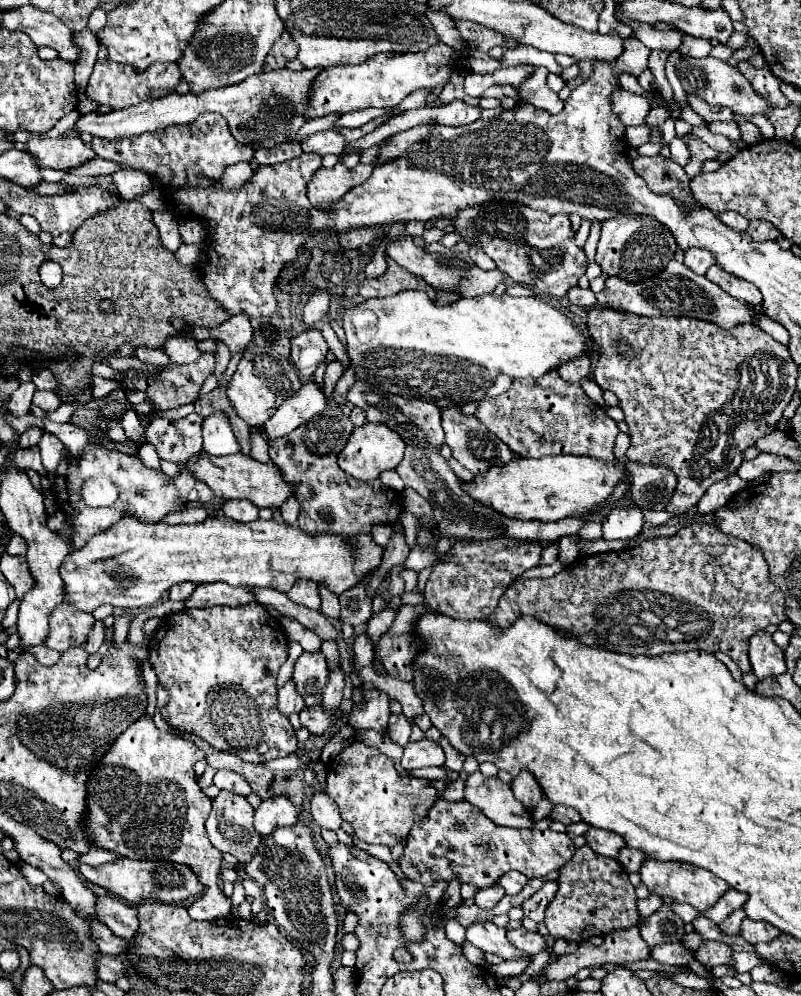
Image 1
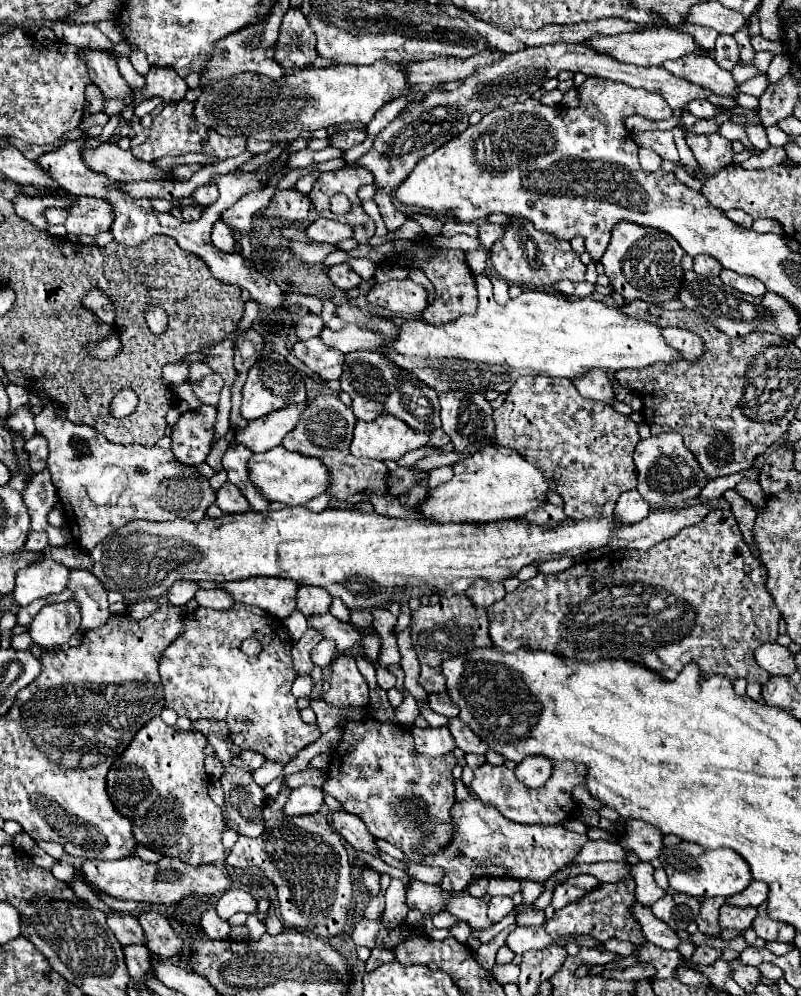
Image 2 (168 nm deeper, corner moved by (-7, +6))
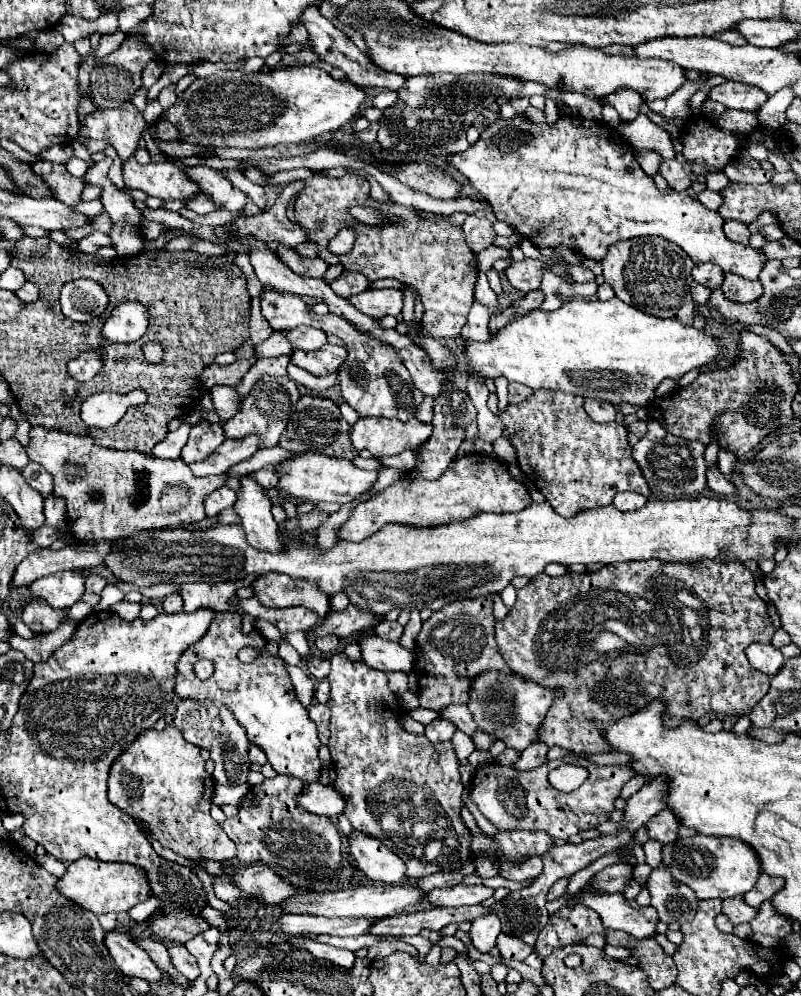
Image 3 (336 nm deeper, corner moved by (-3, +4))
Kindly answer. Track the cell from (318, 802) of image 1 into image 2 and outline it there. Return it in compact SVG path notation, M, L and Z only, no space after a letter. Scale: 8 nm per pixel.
M329 810L329 820L333 822L335 830L353 846L363 852L369 852L373 856L379 854L379 848L375 846L375 838L365 828L359 816L347 812L347 810Z

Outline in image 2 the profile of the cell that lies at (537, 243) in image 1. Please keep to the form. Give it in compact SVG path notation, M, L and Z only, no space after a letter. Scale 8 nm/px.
M509 218L503 226L503 238L491 248L491 260L495 270L509 282L521 286L553 286L561 280L581 282L585 280L585 264L569 242L535 230L525 218Z

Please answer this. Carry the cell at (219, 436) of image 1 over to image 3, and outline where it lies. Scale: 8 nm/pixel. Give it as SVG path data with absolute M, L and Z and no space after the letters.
M249 476L241 478L241 492L235 512L241 516L241 526L247 534L247 542L251 542L253 548L265 552L285 552L283 540L279 540L277 522L271 514L267 490L263 490Z

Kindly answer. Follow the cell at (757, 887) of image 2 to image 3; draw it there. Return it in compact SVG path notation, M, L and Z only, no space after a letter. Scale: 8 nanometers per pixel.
M765 872L759 876L757 884L753 886L753 890L749 890L743 898L749 906L759 908L761 902L769 900L771 896L775 896L775 892L779 892L779 888L783 888L783 878L775 878L775 876L765 876Z

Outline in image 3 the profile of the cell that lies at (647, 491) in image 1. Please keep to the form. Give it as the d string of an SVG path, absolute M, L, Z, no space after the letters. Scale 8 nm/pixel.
M649 422L647 434L633 446L633 458L637 460L649 488L665 498L687 498L699 494L707 486L705 478L705 444L701 440L683 440L669 434L657 422Z

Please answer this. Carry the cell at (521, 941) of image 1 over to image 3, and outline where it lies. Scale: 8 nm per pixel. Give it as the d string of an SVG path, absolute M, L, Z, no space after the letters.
M499 934L497 950L499 950L501 958L505 958L505 960L521 960L521 962L531 954L531 946L527 946L523 940L507 936L507 934Z

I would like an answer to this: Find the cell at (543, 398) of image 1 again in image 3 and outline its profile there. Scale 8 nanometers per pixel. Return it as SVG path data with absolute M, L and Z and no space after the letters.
M535 390L531 400L509 404L505 412L499 412L499 418L505 424L505 438L517 450L519 468L557 514L569 518L581 510L609 506L615 494L623 490L655 500L631 456L625 426L593 422L583 410L581 396L559 390Z

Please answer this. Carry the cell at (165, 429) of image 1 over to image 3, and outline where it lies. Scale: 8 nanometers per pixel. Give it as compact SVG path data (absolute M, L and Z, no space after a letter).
M203 420L203 424L191 428L189 440L181 450L181 460L185 464L191 462L201 462L207 456L211 456L211 452L225 440L223 430L219 424L211 424L207 420Z

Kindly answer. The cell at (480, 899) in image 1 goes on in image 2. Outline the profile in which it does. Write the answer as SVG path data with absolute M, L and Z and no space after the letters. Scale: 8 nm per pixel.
M493 896L489 900L489 918L491 918L491 922L499 922L513 908L515 906L513 906L513 900L509 896Z

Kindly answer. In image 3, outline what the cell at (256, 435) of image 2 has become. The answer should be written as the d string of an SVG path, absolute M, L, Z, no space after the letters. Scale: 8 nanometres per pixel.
M247 436L243 440L225 440L207 460L189 464L195 476L211 476L211 474L225 474L231 466L251 458L259 448L259 440L255 436Z

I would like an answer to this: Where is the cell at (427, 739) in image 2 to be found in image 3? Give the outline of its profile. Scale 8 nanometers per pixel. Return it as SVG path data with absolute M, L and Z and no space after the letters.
M437 716L431 724L427 724L427 730L425 730L425 736L431 740L431 742L445 742L445 740L451 740L451 736L455 734L455 724L451 724L451 720L443 720L441 716Z

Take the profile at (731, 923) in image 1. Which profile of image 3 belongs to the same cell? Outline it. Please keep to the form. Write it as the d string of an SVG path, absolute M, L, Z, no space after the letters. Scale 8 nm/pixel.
M733 896L723 900L723 914L731 920L733 926L737 926L743 922L751 922L757 914L757 908L751 908L741 896Z

